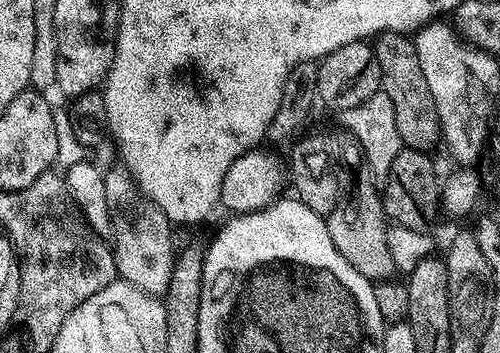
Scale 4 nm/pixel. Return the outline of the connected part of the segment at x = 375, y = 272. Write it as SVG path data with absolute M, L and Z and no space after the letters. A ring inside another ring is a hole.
M365 178L358 184L358 197L354 200L354 212L339 210L325 217L326 229L332 238L332 246L344 254L348 266L352 266L364 278L372 282L390 282L395 279L398 267L392 262L388 250L388 221L382 209L380 188L373 179Z

